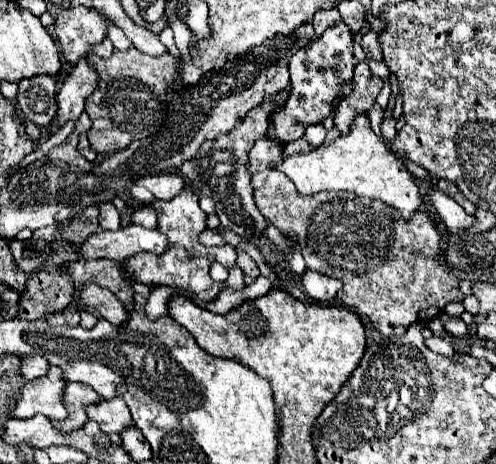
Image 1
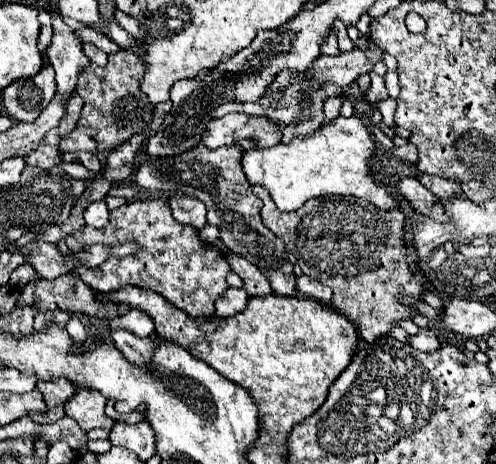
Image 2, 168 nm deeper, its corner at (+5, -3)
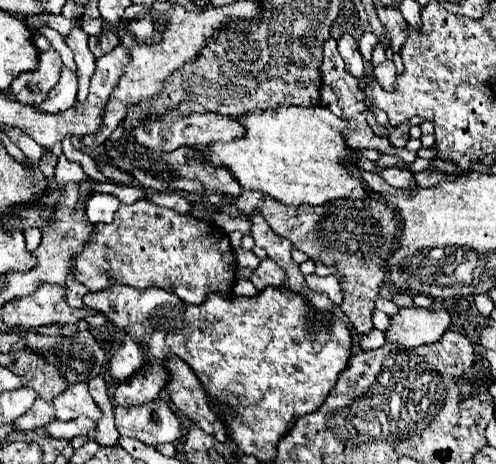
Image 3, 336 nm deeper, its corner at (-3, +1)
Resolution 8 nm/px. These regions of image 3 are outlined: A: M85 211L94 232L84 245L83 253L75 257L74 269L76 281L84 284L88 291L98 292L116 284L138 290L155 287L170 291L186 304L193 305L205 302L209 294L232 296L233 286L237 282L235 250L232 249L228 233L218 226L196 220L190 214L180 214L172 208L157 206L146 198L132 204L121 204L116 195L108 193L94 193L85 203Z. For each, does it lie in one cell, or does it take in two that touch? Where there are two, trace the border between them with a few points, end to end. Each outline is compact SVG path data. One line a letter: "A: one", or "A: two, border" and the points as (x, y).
A: two, border (121, 204), (111, 221), (92, 224)

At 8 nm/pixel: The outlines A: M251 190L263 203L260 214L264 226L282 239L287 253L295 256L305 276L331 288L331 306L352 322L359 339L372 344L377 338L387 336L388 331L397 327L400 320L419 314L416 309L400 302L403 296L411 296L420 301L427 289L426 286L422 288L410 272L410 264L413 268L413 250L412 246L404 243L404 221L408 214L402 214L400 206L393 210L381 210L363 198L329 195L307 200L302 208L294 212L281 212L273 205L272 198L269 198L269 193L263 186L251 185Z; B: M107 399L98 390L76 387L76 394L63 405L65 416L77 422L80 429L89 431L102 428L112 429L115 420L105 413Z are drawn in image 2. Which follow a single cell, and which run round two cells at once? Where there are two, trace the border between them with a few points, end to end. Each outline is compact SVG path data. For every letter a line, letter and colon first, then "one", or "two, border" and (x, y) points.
A: one
B: one

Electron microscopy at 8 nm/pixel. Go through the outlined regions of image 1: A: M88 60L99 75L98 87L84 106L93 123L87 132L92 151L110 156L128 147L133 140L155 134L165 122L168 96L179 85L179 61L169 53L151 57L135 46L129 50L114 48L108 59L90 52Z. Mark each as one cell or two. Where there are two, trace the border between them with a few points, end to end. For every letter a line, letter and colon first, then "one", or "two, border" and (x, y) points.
A: one

